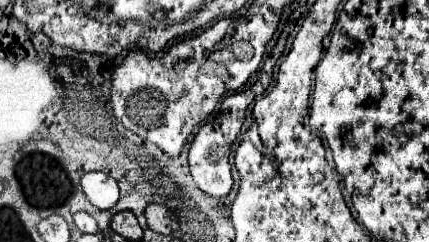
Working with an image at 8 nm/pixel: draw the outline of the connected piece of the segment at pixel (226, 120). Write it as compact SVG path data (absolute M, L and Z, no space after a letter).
M291 29L283 32L285 38L279 39L275 52L271 54L271 60L267 60L265 66L261 68L261 72L259 72L259 80L257 80L251 88L239 92L237 96L229 96L229 98L225 98L223 104L221 104L221 114L219 114L219 118L215 118L213 124L205 124L205 126L201 126L201 130L199 130L197 136L193 138L193 144L191 144L191 148L189 148L189 168L191 168L191 176L193 176L193 180L197 182L197 186L199 186L205 194L215 196L215 198L223 198L223 196L229 194L229 190L231 190L231 186L233 186L231 166L229 166L231 144L233 144L233 140L237 138L237 134L239 134L239 130L241 130L241 126L243 126L247 106L249 106L259 94L263 94L263 92L269 88L269 84L271 84L271 70L273 70L273 64L275 64L275 60L277 60L277 55L279 57L281 56L283 52L282 48L290 30Z

